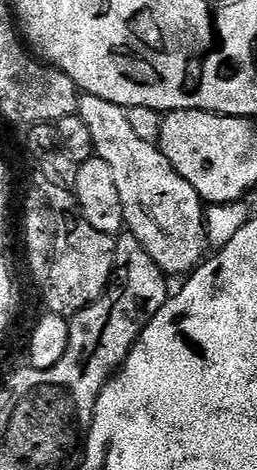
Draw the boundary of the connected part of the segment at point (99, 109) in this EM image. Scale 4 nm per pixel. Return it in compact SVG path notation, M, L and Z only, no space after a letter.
M87 94L81 96L80 117L90 131L93 154L112 169L116 193L120 193L122 202L125 230L140 240L167 276L189 276L203 262L208 251L202 198L180 173L176 173L176 169L172 169L161 147L132 129L132 121L128 121L126 113L127 108L112 105L112 101Z

